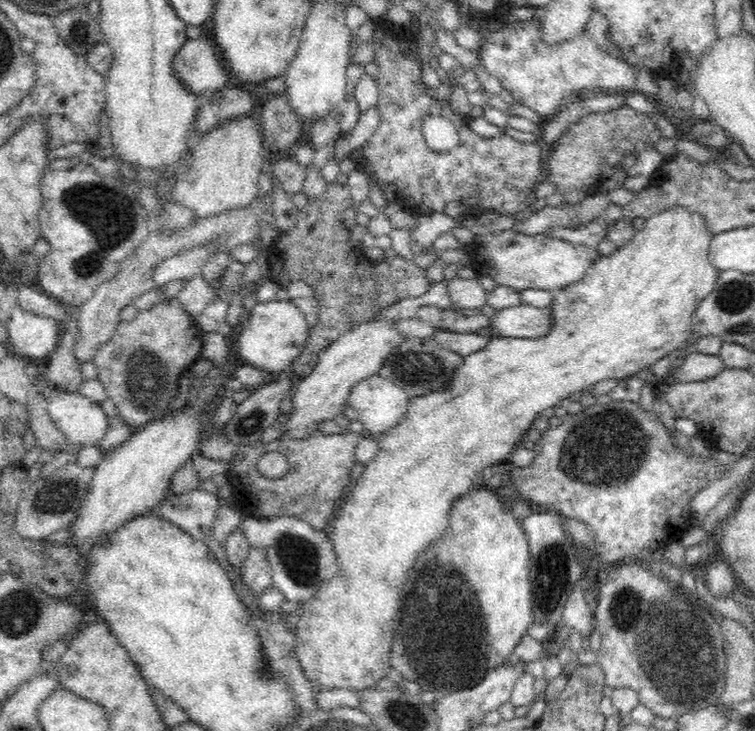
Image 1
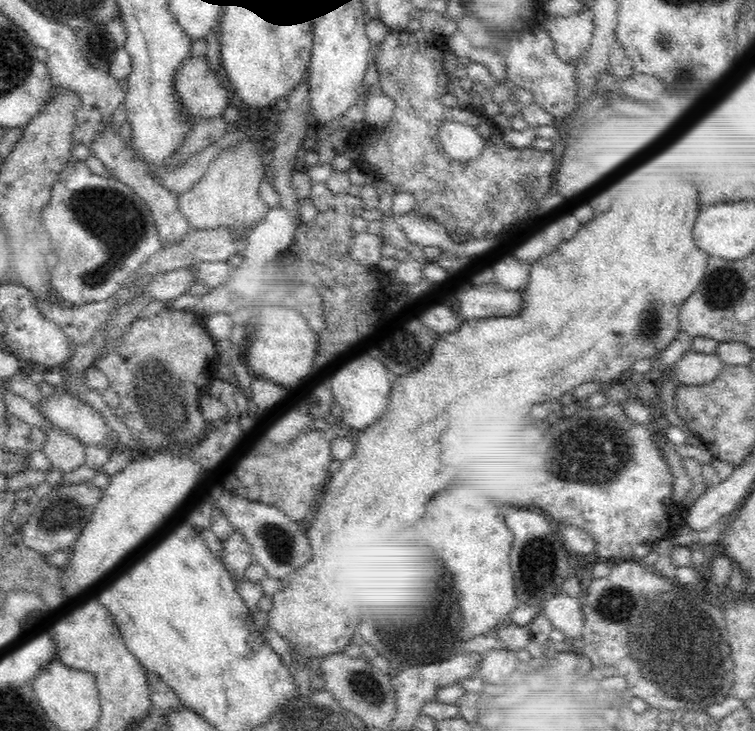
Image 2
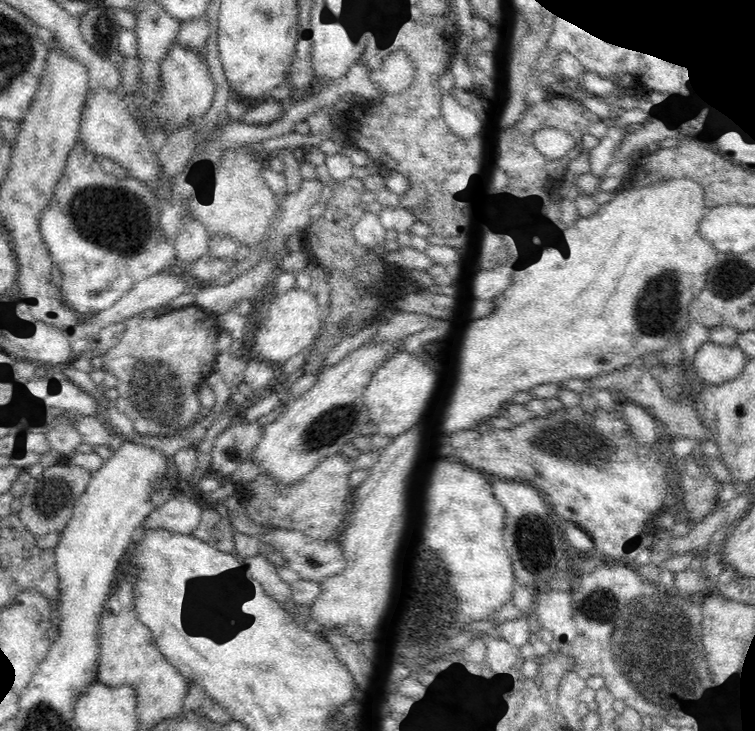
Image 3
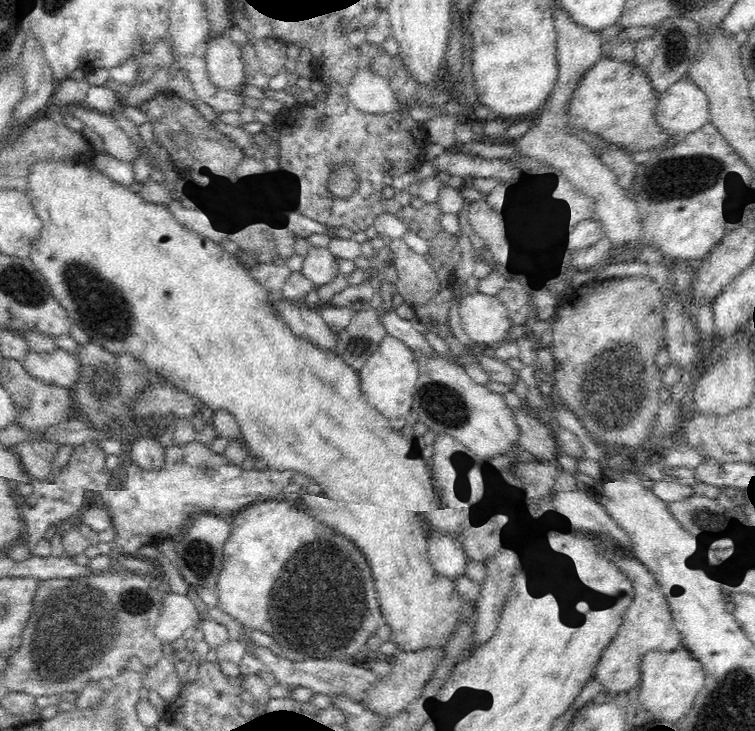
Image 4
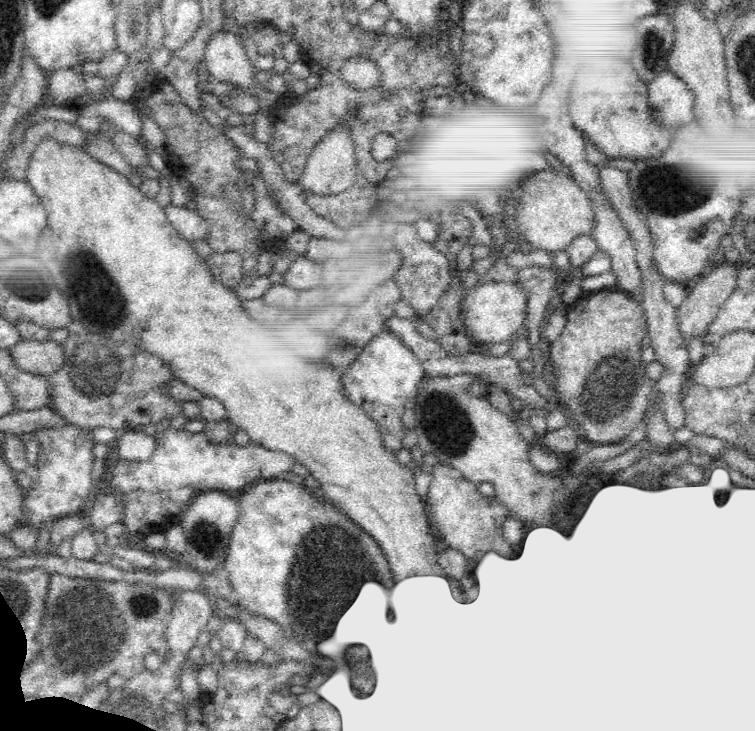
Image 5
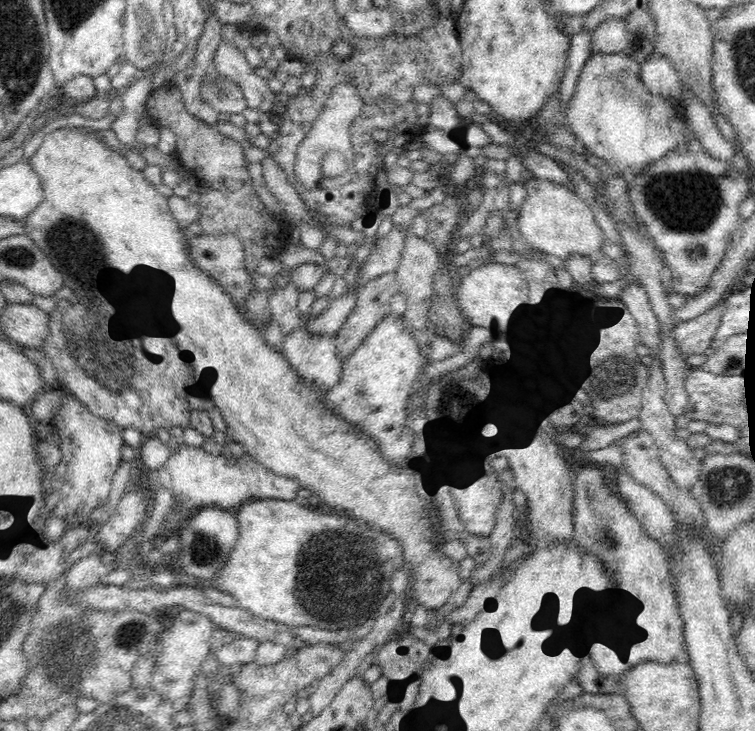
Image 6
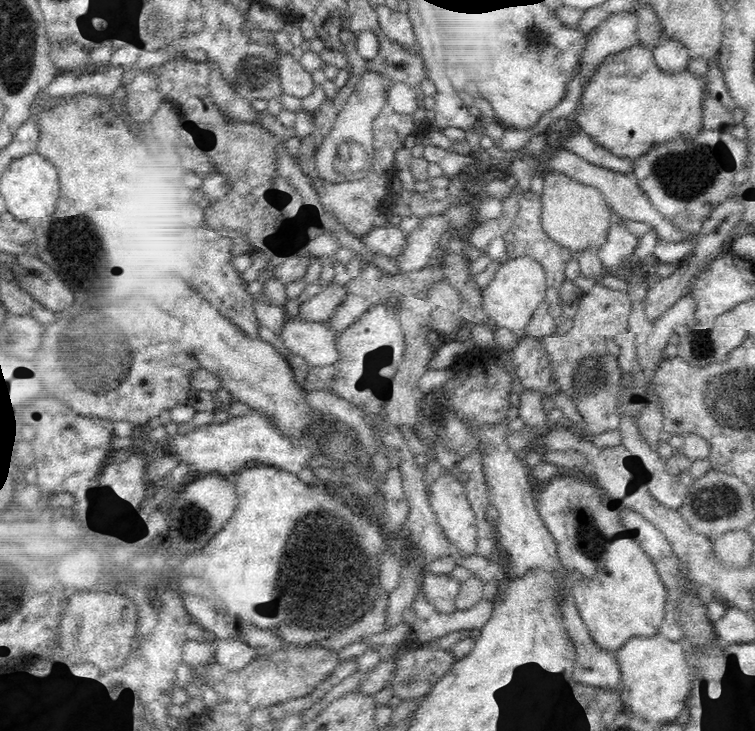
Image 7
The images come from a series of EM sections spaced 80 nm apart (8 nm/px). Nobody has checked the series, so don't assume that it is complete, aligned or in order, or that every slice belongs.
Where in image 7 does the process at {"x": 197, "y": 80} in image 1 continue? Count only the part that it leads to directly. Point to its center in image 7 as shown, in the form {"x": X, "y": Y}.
{"x": 624, "y": 105}

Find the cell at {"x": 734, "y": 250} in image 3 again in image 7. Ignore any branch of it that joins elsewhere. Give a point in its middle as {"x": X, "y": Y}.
{"x": 29, "y": 187}

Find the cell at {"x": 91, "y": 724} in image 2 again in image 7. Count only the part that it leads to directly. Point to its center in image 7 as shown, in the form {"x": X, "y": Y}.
{"x": 654, "y": 679}

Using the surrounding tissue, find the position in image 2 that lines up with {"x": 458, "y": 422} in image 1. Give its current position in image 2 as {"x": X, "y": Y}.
{"x": 442, "y": 419}

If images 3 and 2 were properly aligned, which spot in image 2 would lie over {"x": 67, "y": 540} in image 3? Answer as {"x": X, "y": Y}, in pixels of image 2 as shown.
{"x": 65, "y": 561}

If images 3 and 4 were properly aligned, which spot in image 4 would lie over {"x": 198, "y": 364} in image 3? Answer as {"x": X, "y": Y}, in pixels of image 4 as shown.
{"x": 566, "y": 347}

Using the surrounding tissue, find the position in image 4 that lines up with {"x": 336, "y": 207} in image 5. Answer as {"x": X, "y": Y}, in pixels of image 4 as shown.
{"x": 349, "y": 210}

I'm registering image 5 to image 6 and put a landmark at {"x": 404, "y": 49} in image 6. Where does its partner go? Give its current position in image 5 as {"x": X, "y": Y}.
{"x": 409, "y": 45}

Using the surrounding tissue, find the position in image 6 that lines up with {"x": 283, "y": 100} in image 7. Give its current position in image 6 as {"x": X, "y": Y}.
{"x": 252, "y": 111}

